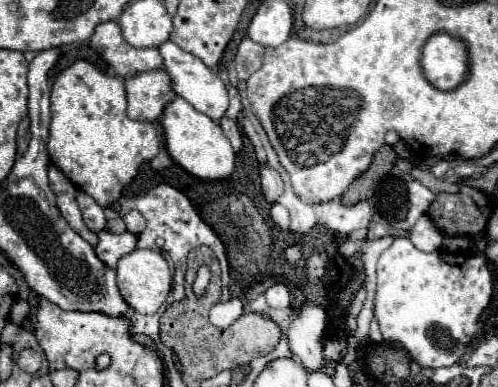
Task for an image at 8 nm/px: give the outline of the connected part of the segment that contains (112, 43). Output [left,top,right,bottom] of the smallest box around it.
[89,21,163,77]

